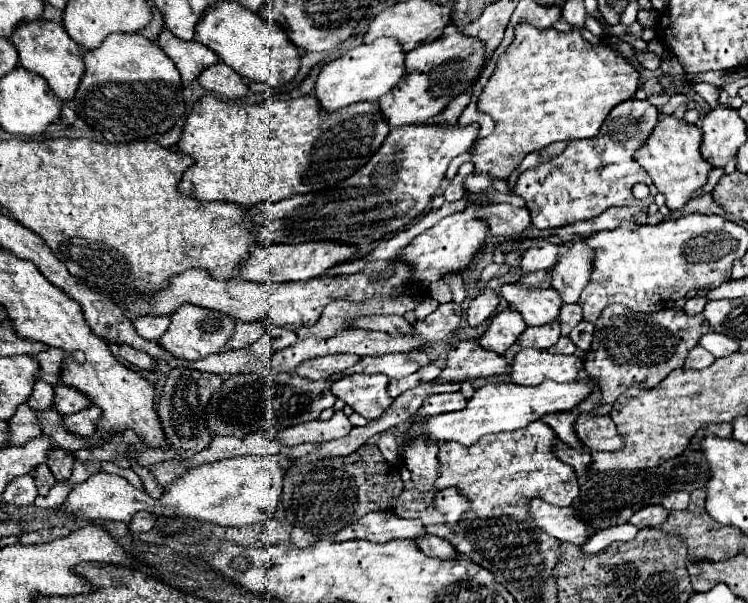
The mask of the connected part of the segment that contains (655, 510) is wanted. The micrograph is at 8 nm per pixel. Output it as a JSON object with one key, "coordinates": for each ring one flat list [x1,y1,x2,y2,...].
{"coordinates":[[650,505,650,507,644,507,640,511,636,511,630,519,632,525,636,525,638,529,642,527,660,527,664,523,664,519,668,519,670,511,664,509,662,505]]}

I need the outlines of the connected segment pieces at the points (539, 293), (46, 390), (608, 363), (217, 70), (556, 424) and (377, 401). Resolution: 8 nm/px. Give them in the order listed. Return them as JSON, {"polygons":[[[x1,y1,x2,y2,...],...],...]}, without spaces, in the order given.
{"polygons":[[[504,285,498,293,518,311,526,325,544,325,558,317,562,307,562,297,552,287,516,287]],[[36,381,32,395,26,399,26,405,32,409,50,409,52,407,52,397,54,397,54,389,46,383,46,381]],[[624,305,602,311,594,323,594,341,584,361,590,379,600,383,602,403,614,403,628,387,654,387,674,369,684,367,688,351,698,345,700,335,712,331,704,315,686,315,684,309,668,307,656,313,636,313]],[[216,63,216,65,208,67,208,69,204,69,202,75,198,77,198,81,202,83,204,89,220,93,220,95,224,95,228,99,240,99,240,97,244,97,248,93,248,85,226,63]],[[558,413,558,415,546,415,542,417,542,421,552,427,552,431,568,445,568,447,574,447,574,449,586,449,580,439,576,437,576,431,574,431,574,421,576,421,576,415,574,413]],[[346,375,338,381,332,381,330,391,334,397,342,399,346,405,350,405,356,413,362,417,378,419,392,403,392,399,386,393,388,377,386,375]]]}

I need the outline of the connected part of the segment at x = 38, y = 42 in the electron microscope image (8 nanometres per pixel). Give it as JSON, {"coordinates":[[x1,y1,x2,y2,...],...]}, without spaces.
{"coordinates":[[38,19,32,23,22,23,10,37,10,43,16,47,18,51,18,61,22,67,26,67,32,73,42,75,50,89,54,91,56,97,60,97,62,101,68,101,74,97,78,83,84,75,84,63,82,63,82,53,78,43,74,43,70,39,70,35,64,31,64,27,60,23,54,21,46,21,46,19]]}

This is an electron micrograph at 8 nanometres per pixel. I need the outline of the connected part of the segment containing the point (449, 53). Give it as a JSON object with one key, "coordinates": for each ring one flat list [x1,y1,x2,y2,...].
{"coordinates":[[450,23,440,39,406,53,404,79,400,79,400,83,388,95,384,95,384,99,378,99,376,105,380,107,380,113,390,127,426,123,476,81,482,71,482,65,484,45,478,39,460,33,456,25]]}

